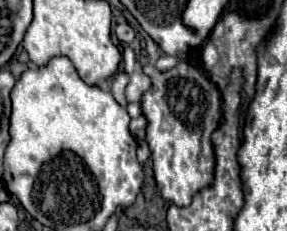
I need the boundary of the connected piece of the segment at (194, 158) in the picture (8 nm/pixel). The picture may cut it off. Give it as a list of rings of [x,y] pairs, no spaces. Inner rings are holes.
[[[179,62],[167,72],[157,72],[153,64],[143,66],[151,76],[153,86],[143,94],[141,108],[149,120],[147,144],[151,148],[151,160],[161,196],[175,206],[189,206],[193,196],[209,188],[215,172],[215,154],[211,134],[221,120],[221,94],[207,74],[187,62]],[[199,138],[199,140],[187,140]]]

